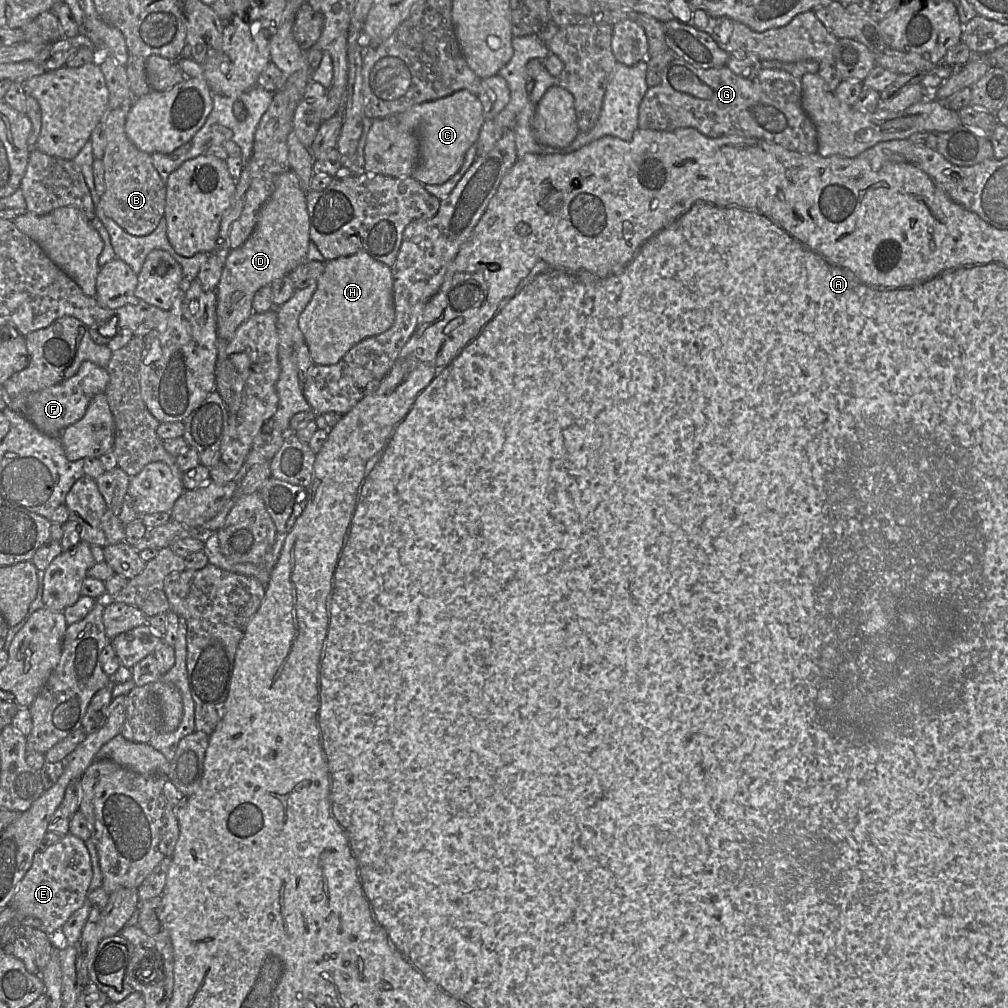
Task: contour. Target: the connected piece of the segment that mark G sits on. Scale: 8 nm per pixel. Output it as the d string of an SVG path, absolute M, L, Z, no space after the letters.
M680 58L673 59L662 71L661 83L649 87L639 106L638 128L673 131L695 128L709 138L742 136L765 140L801 154L814 154L818 150L817 129L802 107L802 81L792 74L763 68L752 79L739 76L727 66L696 68Z

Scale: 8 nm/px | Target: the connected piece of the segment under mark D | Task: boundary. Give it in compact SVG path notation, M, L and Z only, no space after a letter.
M292 169L277 175L274 184L275 189L261 208L251 236L227 256L216 288L217 336L227 342L234 338L239 326L252 315L252 301L256 292L288 275L307 260L310 221L306 191L301 188L298 176Z

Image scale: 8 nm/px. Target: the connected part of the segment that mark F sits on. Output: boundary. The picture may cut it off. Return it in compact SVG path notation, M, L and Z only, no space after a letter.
M84 361L71 378L43 390L9 398L7 406L26 417L41 433L60 439L65 428L83 418L92 398L105 392L108 382L109 374L106 369Z

